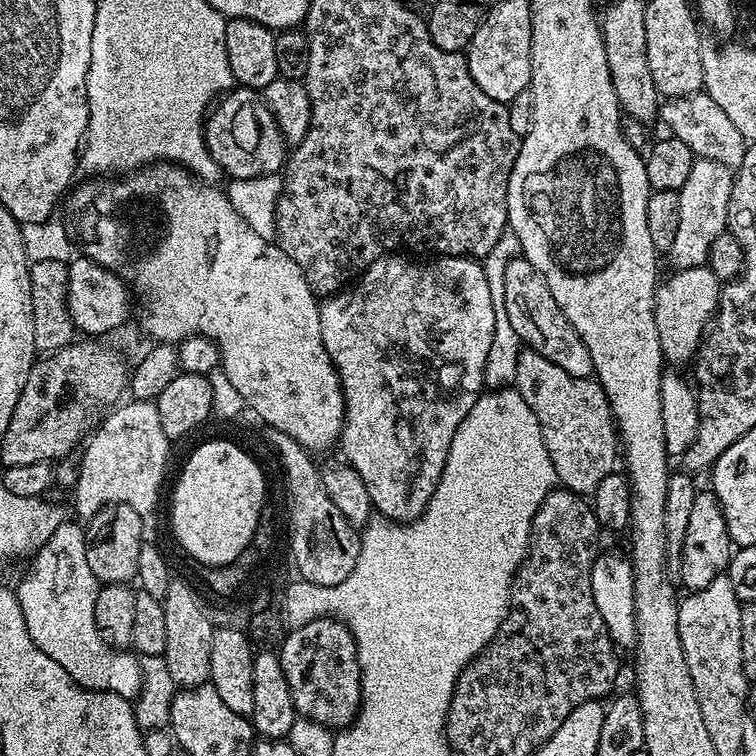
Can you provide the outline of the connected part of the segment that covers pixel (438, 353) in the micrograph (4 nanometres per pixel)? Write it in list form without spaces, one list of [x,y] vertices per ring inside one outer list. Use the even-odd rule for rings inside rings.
[[[404,254],[380,257],[375,260],[366,271],[361,273],[359,281],[332,296],[321,299],[319,306],[322,346],[326,346],[326,354],[330,354],[330,362],[334,362],[334,366],[338,370],[338,378],[344,395],[344,425],[338,441],[338,449],[340,448],[341,454],[344,455],[341,457],[359,474],[362,482],[366,482],[366,490],[372,495],[372,507],[379,515],[385,516],[387,520],[411,522],[417,520],[426,510],[426,506],[442,478],[442,470],[446,466],[446,458],[450,454],[454,434],[458,434],[458,426],[462,426],[462,418],[466,418],[466,414],[470,414],[470,410],[475,406],[478,397],[485,391],[483,371],[486,367],[486,354],[489,353],[490,344],[494,337],[495,316],[493,299],[490,298],[489,283],[486,282],[486,274],[484,273],[484,265],[479,259],[470,256],[438,256],[429,259],[429,264],[415,264],[414,261],[407,260],[402,255]],[[398,368],[410,370],[412,374],[416,374],[416,380],[420,376],[420,382],[424,382],[424,394],[428,398],[426,400],[428,404],[424,404],[424,414],[404,414],[404,428],[388,428],[388,434],[374,434],[372,428],[380,428],[380,424],[374,424],[374,406],[370,402],[368,410],[362,410],[364,406],[360,404],[360,412],[358,412],[358,394],[362,396],[366,392],[368,382],[376,382],[376,378],[380,380],[386,374],[396,372]]]

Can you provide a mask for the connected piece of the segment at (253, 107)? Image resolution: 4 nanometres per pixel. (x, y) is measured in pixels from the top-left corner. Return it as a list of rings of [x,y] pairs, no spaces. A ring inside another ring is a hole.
[[[236,86],[219,97],[218,103],[207,113],[204,141],[210,158],[214,158],[221,173],[232,180],[276,174],[286,164],[286,145],[278,122],[274,114],[270,114],[263,95],[255,88]]]

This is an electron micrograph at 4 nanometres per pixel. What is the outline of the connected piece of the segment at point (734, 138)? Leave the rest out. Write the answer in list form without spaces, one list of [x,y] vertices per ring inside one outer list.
[[[701,90],[689,96],[665,99],[660,105],[658,120],[668,127],[671,135],[690,146],[693,157],[722,162],[722,166],[733,170],[742,166],[748,144],[735,128],[734,122],[730,122],[730,117],[722,110],[722,106],[718,106],[718,102],[714,102],[714,98],[710,98],[707,92]]]

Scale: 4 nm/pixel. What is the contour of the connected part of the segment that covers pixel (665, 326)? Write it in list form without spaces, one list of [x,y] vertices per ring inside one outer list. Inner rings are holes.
[[[707,266],[677,268],[671,274],[673,276],[656,290],[654,326],[658,330],[658,346],[669,365],[691,365],[700,349],[700,341],[716,315],[722,282]]]

